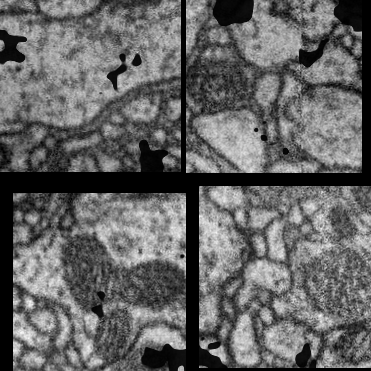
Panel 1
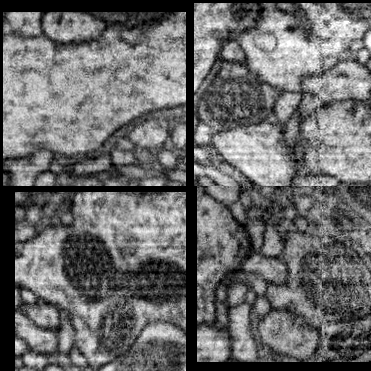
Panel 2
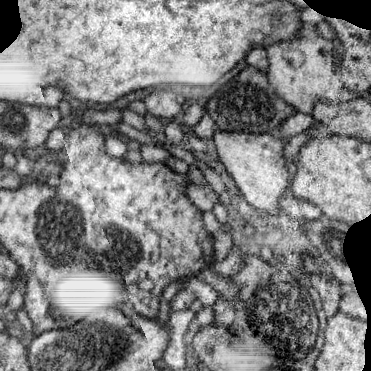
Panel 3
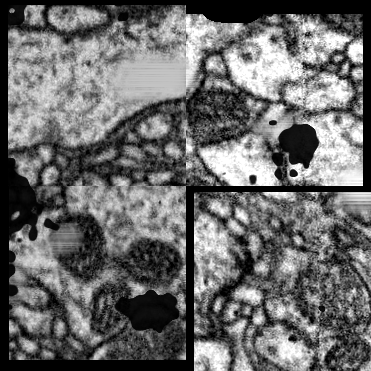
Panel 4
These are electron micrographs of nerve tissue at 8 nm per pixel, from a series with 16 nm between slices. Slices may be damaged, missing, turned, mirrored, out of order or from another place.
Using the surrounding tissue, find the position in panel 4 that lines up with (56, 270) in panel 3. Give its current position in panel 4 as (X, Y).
(88, 285)

